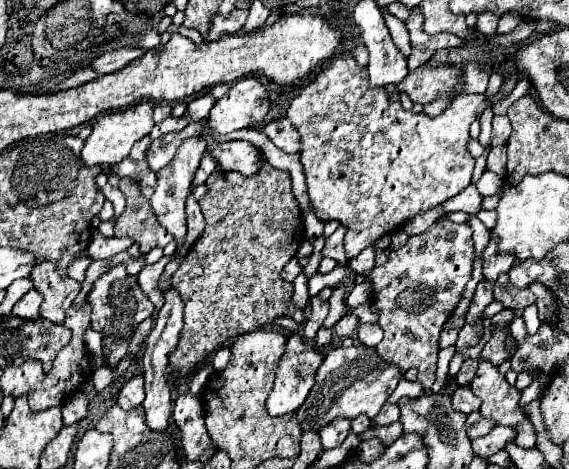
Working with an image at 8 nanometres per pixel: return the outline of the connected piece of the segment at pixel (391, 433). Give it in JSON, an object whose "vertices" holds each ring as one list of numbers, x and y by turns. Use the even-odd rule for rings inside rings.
{"vertices":[[399,421,389,425,389,426,370,426,366,431,360,434,362,441,369,440,371,438,379,438,385,447,390,446,401,437,403,434,402,425]]}

